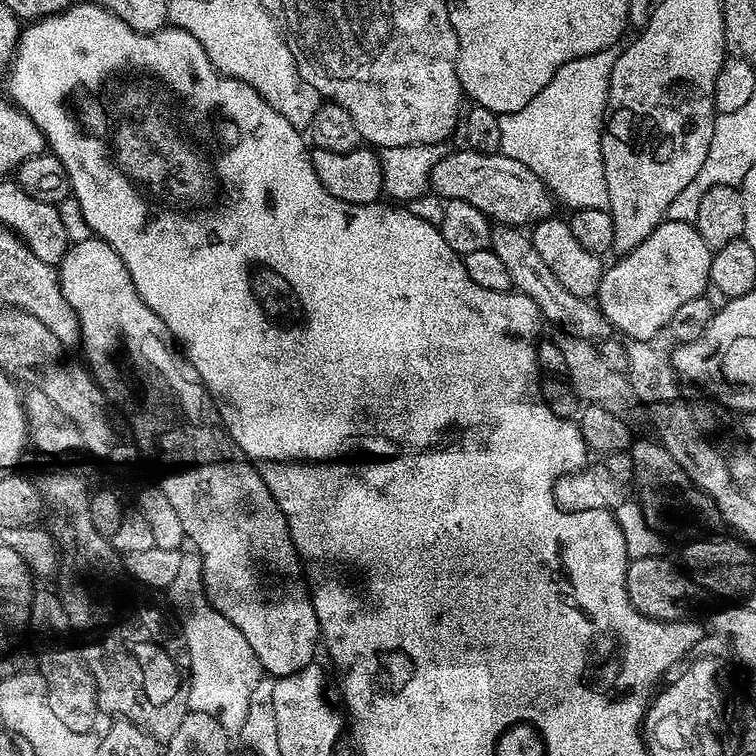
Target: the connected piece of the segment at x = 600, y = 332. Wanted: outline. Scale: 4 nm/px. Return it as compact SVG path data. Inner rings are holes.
M516 226L497 227L493 229L490 247L492 252L501 259L502 266L510 276L512 288L534 299L540 309L541 317L547 323L550 321L559 324L562 328L560 330L565 335L572 336L577 340L600 341L599 339L605 334L609 323L599 307L587 297L570 294L558 282L558 278L551 273L546 262L539 257L538 250L534 248L531 237L525 231Z

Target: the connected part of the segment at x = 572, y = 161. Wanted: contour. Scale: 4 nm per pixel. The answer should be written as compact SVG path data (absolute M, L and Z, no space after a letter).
M613 46L598 54L574 58L574 62L563 64L551 82L542 90L538 90L538 94L534 94L534 98L530 98L530 102L526 102L522 110L505 112L500 116L499 151L532 170L548 187L553 197L559 203L561 200L568 210L608 207L600 135L604 129L604 111L608 108L610 74L614 70L614 62L618 62L619 57L620 48Z

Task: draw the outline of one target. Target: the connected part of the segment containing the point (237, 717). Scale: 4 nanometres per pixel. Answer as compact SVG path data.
M195 550L185 551L182 555L182 563L178 565L178 574L174 582L166 590L166 596L172 599L176 612L180 615L180 628L184 631L182 644L188 648L188 664L186 660L186 672L188 670L188 705L193 712L210 714L221 724L228 734L239 733L240 728L246 722L246 710L252 701L252 694L261 687L262 669L254 650L250 650L250 642L242 635L242 630L234 626L234 622L227 620L218 610L214 610L204 597L204 575L202 574L202 558Z

